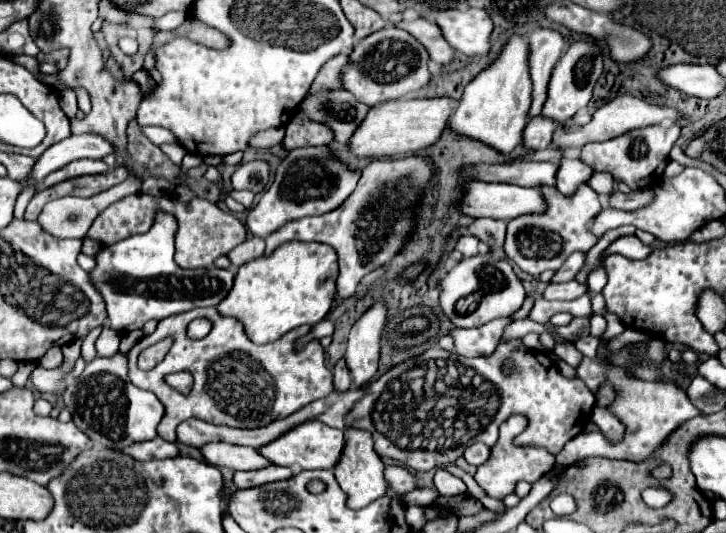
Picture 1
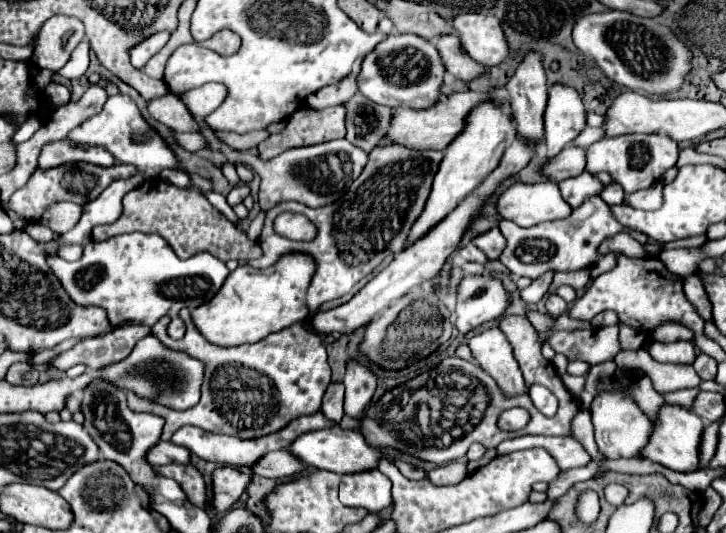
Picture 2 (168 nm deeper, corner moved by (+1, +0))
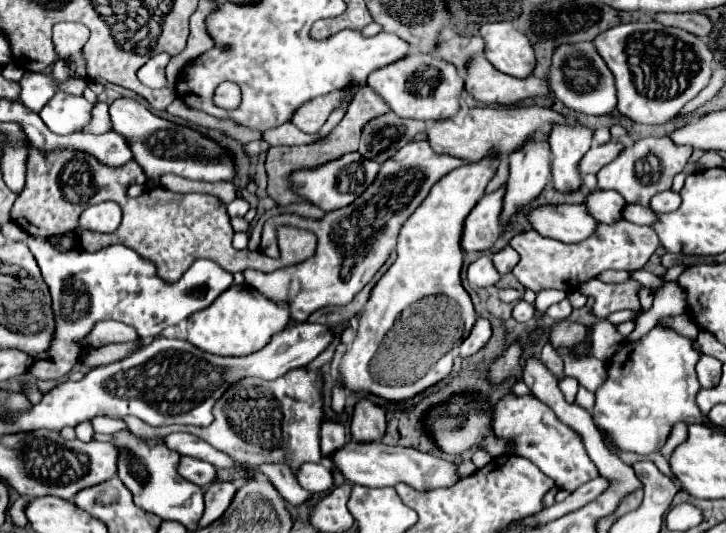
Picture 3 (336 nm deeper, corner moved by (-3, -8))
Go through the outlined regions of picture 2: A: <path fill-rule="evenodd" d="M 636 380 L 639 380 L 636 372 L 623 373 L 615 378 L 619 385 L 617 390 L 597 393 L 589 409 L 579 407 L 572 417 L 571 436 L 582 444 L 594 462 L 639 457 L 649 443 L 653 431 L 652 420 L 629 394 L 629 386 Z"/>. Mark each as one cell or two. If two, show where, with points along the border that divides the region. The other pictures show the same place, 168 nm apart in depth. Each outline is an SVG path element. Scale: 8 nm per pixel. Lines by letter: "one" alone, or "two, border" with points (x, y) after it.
A: two, border (589, 409), (594, 441), (607, 458)

